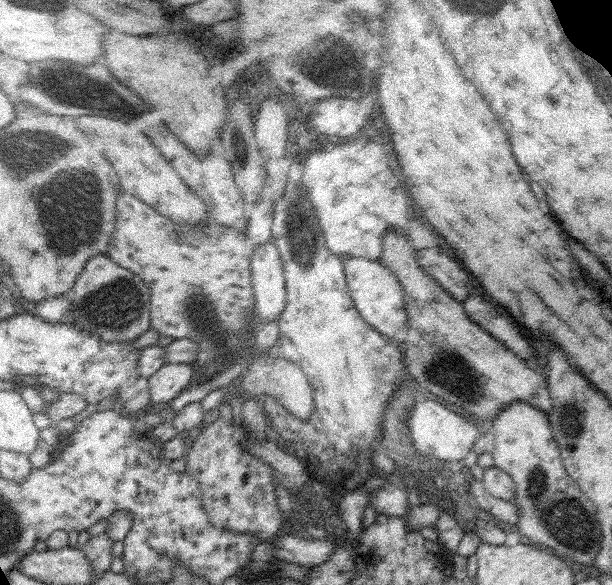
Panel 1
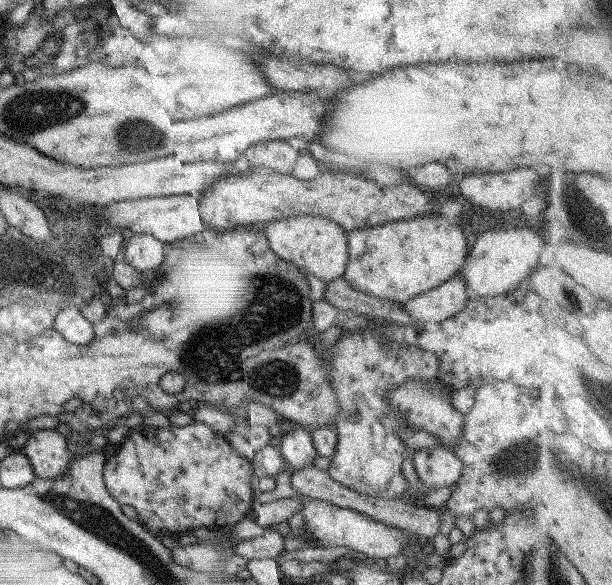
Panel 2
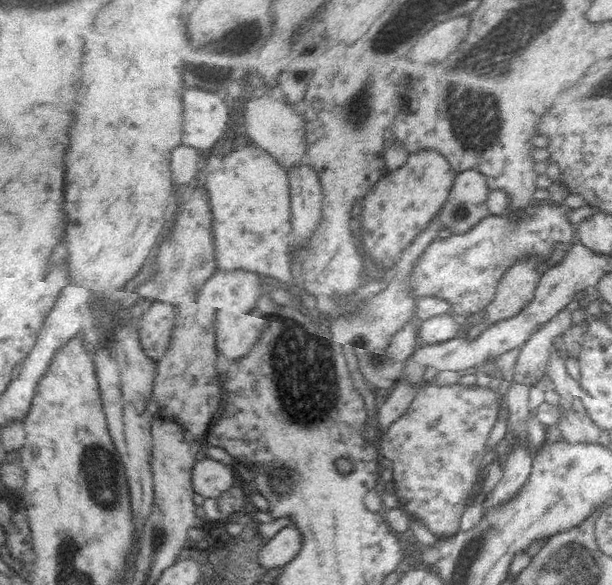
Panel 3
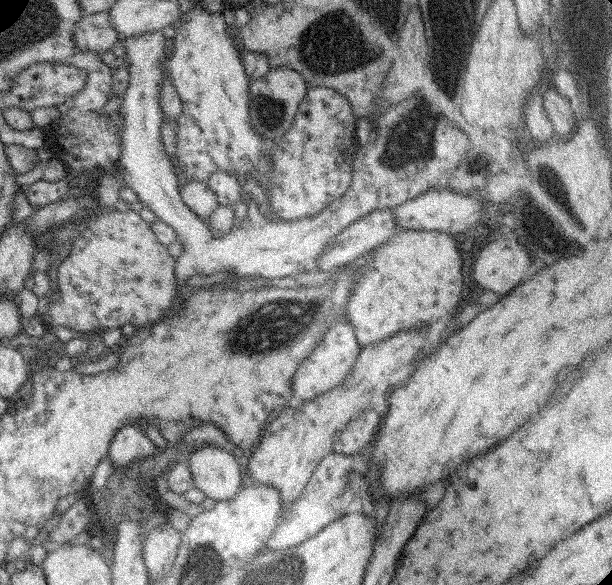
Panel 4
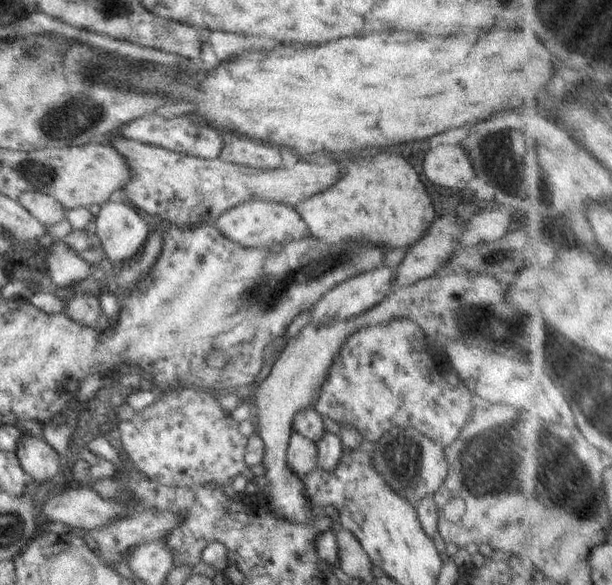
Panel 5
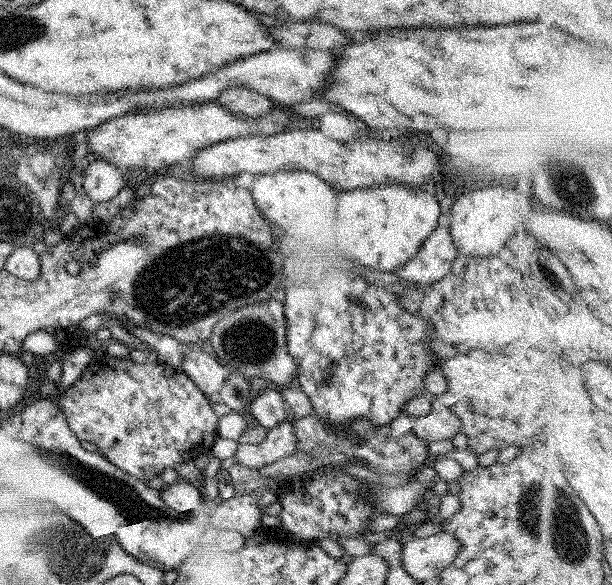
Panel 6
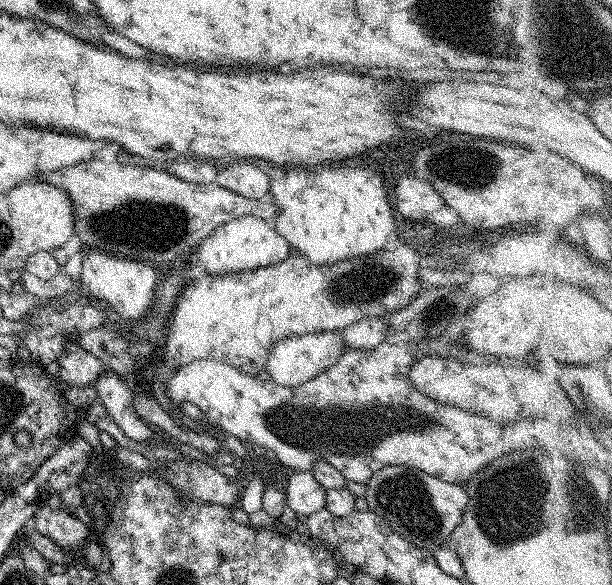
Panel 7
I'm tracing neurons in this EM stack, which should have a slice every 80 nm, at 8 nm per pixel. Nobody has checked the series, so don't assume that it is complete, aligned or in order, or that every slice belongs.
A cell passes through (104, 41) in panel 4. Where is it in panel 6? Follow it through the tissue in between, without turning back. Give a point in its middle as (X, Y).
(364, 582)

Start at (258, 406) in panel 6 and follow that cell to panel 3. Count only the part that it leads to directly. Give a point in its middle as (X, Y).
(436, 330)

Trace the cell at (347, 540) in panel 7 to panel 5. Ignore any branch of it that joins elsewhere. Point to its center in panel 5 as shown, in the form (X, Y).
(389, 531)

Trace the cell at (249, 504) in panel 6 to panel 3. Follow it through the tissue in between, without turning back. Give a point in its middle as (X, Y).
(575, 428)

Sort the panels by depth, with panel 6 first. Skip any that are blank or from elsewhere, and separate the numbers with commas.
6, 2, 3, 4, 5, 1, 7

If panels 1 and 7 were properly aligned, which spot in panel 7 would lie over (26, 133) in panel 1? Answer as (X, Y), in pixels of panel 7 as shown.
(604, 493)

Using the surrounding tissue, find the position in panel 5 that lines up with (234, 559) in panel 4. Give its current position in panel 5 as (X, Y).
(71, 155)

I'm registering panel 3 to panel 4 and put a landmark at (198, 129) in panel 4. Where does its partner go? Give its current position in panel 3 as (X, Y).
(493, 282)

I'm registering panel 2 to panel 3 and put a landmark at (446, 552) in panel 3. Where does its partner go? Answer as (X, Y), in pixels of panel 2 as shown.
(91, 490)

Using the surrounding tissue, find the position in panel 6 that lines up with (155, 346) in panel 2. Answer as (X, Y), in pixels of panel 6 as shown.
(116, 283)

